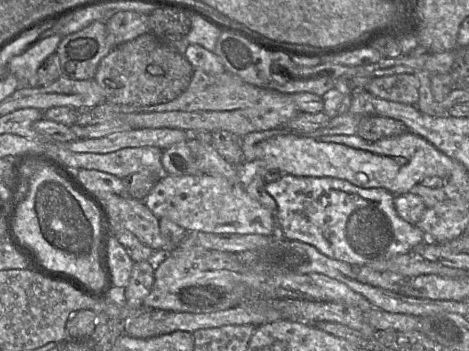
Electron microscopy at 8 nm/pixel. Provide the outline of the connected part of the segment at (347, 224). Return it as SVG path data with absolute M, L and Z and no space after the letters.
M289 174L275 182L266 183L265 191L275 200L276 233L290 240L314 246L329 258L354 267L368 266L377 260L412 252L426 240L426 234L416 225L398 216L395 196L383 188L360 188L350 182L332 177L297 177Z

